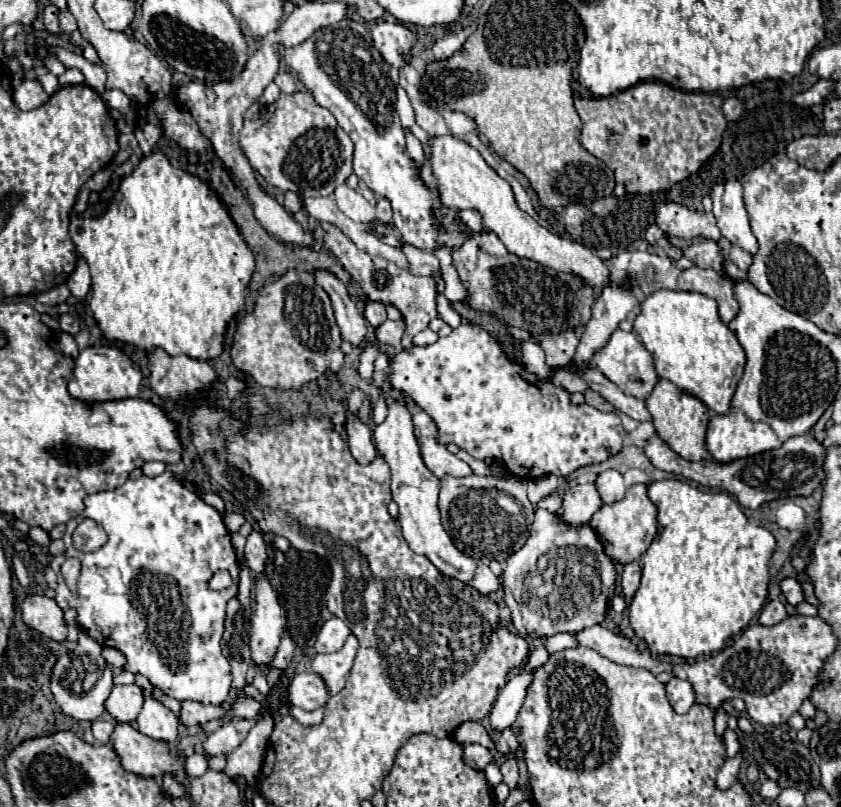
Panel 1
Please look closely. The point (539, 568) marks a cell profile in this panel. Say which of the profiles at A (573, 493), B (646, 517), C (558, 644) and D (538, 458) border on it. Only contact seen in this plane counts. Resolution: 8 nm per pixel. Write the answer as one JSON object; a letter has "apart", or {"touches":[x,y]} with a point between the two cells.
{"A":{"touches":[571,524]},"B":{"touches":[603,543]},"C":{"touches":[559,632]},"D":"apart"}

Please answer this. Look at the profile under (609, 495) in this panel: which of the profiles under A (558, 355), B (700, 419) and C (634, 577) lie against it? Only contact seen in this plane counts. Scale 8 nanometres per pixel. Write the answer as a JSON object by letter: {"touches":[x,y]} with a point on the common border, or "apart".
{"A":"apart","B":"apart","C":"apart"}

